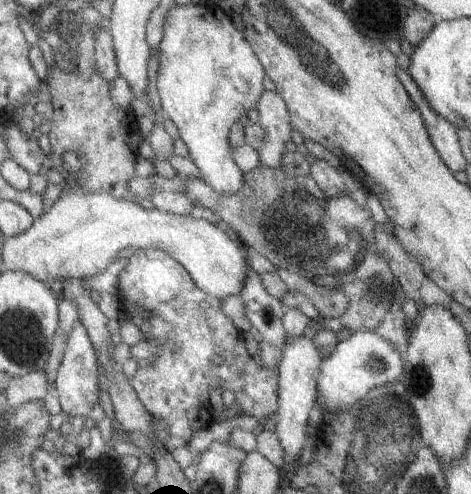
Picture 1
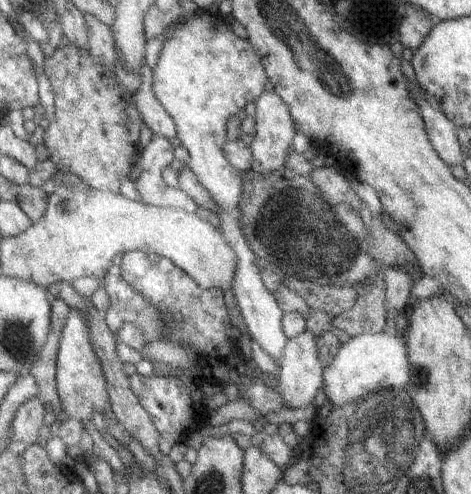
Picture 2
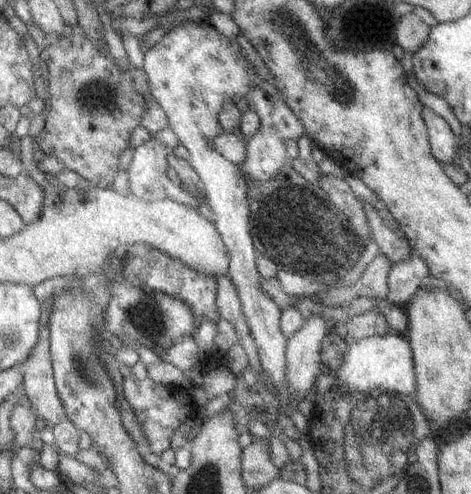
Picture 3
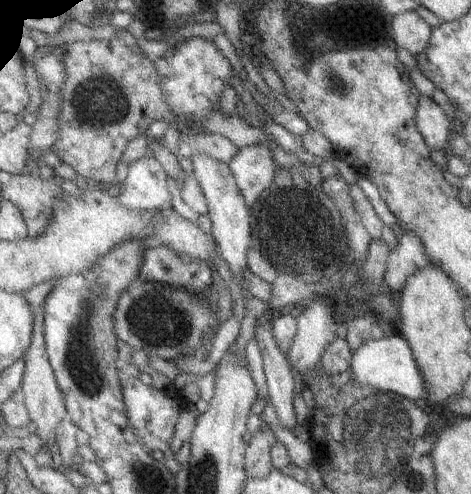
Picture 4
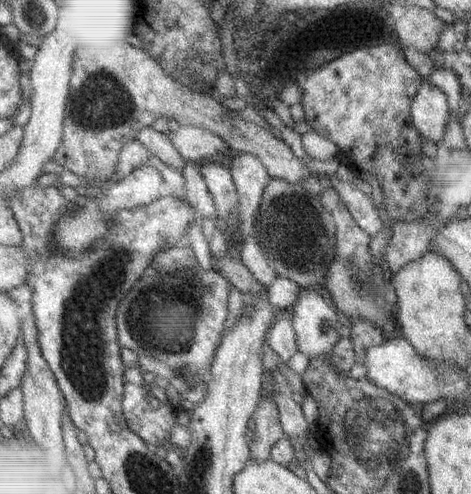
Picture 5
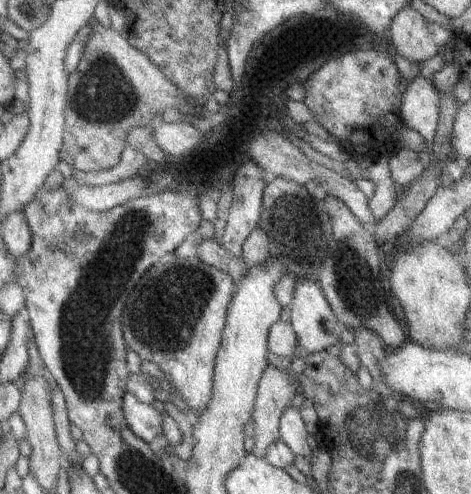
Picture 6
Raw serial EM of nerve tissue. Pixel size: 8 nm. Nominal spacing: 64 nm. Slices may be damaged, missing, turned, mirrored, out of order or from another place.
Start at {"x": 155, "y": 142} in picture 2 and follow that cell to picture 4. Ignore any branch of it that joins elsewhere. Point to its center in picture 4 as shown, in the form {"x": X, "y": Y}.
{"x": 145, "y": 188}

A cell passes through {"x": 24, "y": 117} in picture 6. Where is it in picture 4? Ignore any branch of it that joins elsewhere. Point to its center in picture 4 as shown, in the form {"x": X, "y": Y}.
{"x": 10, "y": 153}

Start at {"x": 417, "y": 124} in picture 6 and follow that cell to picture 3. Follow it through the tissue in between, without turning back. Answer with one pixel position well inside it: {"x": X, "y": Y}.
{"x": 441, "y": 140}

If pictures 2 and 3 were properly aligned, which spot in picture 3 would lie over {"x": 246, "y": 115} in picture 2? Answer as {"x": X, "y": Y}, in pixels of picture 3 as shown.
{"x": 246, "y": 114}

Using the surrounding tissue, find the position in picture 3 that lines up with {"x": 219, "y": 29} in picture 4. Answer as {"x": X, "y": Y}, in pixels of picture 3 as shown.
{"x": 211, "y": 27}

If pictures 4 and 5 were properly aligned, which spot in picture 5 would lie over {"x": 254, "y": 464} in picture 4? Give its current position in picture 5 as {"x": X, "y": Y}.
{"x": 256, "y": 460}

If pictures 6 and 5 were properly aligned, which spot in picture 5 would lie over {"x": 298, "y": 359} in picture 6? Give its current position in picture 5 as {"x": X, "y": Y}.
{"x": 299, "y": 358}

